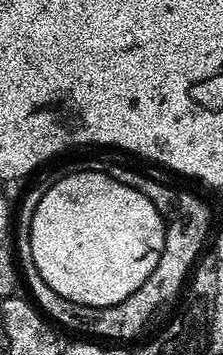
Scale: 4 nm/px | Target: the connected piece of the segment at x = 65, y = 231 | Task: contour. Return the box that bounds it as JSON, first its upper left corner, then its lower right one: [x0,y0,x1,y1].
[28,169,164,307]

